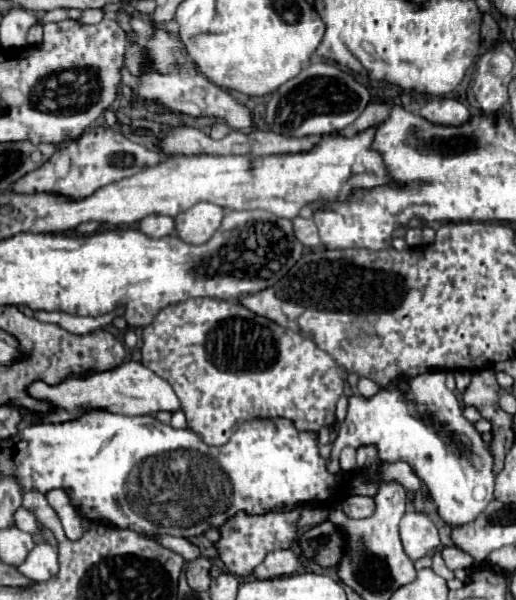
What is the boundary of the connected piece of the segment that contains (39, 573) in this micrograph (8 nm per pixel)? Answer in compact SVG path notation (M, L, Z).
M41 542L37 544L27 560L19 566L19 572L25 574L27 578L35 580L35 582L43 582L43 580L49 580L51 576L55 576L59 572L59 562L57 562L57 550L47 544L47 542Z

